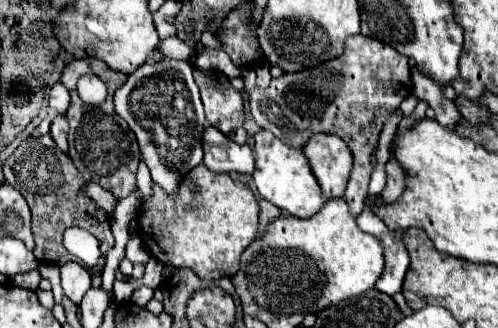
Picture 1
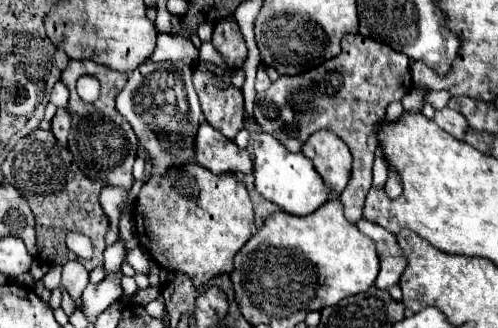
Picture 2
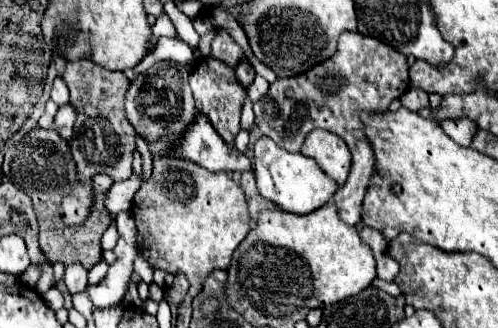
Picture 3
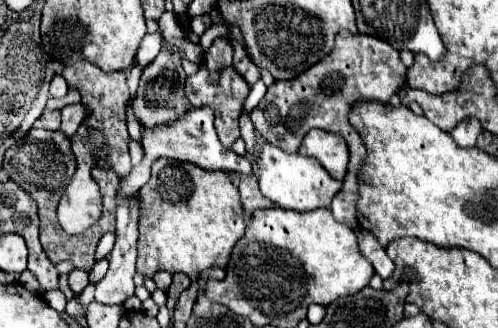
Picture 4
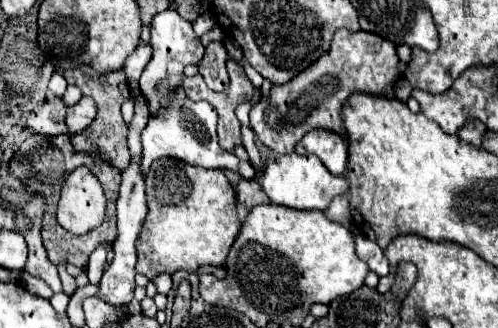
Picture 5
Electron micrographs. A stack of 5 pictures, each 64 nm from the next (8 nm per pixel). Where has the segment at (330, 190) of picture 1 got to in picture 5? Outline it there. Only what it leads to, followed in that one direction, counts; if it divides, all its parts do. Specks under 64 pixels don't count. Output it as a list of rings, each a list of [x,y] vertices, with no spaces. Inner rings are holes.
[[[312,130],[296,146],[298,154],[316,154],[324,166],[334,174],[342,176],[348,164],[348,146],[346,140],[328,130]]]

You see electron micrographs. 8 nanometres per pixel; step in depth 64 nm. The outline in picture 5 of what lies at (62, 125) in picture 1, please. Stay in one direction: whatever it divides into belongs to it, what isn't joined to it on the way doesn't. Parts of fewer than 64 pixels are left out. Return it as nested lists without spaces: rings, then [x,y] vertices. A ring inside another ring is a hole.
[[[86,96],[68,108],[66,114],[66,126],[68,126],[68,134],[76,134],[82,132],[88,124],[92,124],[92,120],[96,118],[96,104],[92,104],[92,100],[88,100]]]

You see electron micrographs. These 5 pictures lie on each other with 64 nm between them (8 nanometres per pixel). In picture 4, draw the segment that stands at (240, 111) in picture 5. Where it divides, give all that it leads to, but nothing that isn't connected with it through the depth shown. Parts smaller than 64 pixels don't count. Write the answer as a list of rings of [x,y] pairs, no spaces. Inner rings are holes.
[[[261,79],[253,84],[250,87],[248,98],[244,102],[242,113],[249,114],[254,108],[256,108],[256,106],[259,105],[260,101],[265,96],[266,92],[267,87]]]

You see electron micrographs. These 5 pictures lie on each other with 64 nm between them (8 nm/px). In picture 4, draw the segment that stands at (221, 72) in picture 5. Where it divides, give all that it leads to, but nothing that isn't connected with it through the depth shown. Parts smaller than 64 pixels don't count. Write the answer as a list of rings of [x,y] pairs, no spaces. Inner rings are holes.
[[[216,38],[212,42],[212,46],[208,48],[208,52],[204,54],[204,66],[212,74],[216,74],[222,66],[232,66],[232,58],[234,58],[234,48],[232,48],[230,40]]]

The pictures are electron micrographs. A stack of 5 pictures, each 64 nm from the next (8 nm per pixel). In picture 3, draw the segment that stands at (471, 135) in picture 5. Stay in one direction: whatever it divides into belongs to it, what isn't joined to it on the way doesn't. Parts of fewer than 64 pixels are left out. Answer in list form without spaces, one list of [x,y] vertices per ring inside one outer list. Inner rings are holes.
[[[446,118],[446,120],[438,120],[440,128],[460,146],[470,146],[472,142],[472,132],[476,132],[476,124],[468,118]]]

